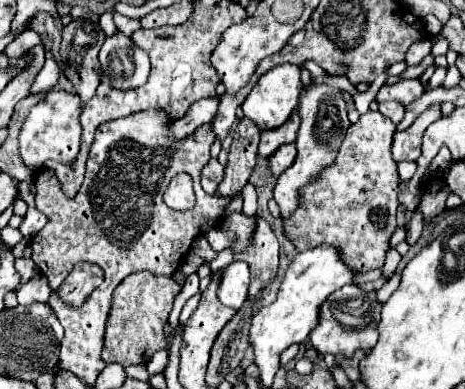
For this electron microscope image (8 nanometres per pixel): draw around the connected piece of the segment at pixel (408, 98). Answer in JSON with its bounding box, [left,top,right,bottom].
[376,79,424,104]

